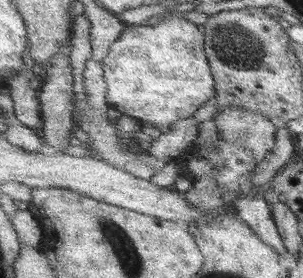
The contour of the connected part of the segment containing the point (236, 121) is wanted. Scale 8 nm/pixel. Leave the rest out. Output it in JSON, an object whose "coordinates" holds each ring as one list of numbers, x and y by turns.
{"coordinates":[[230,106,218,112,215,121,222,140,252,148,258,163,277,146,279,127,266,114]]}

